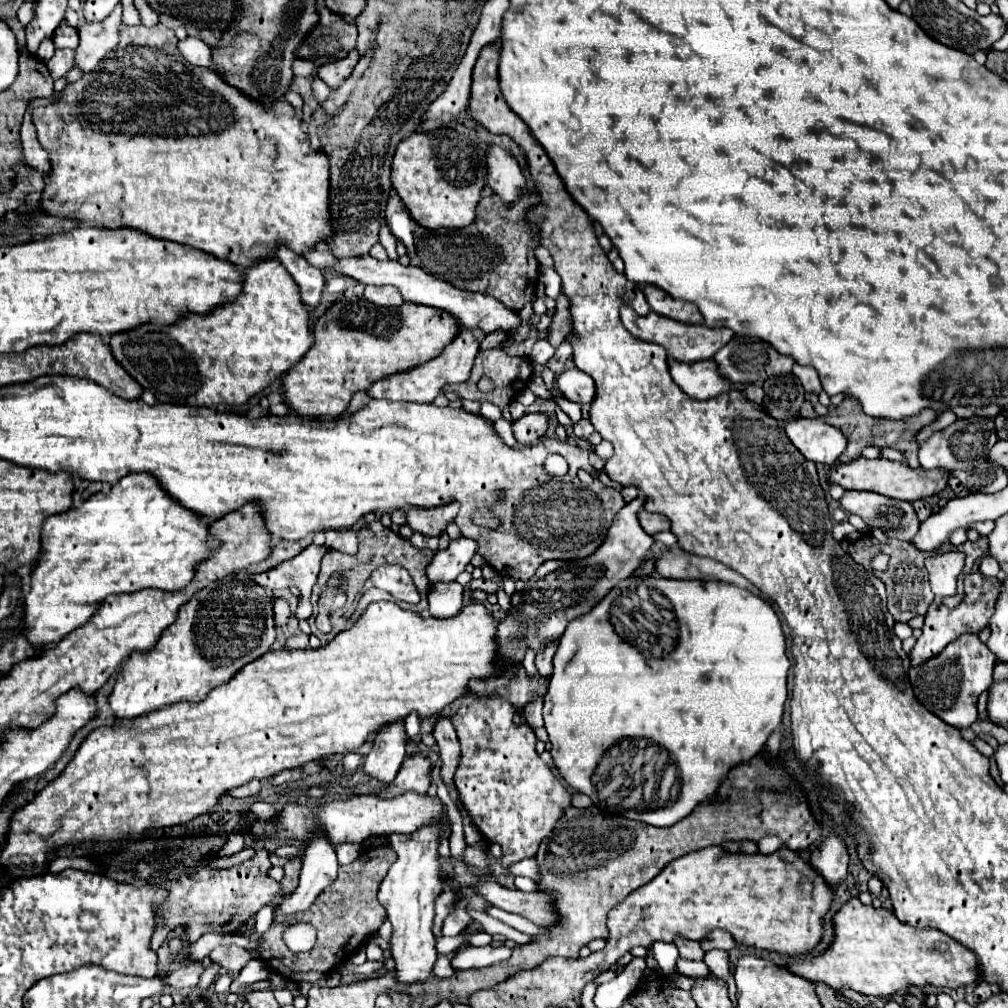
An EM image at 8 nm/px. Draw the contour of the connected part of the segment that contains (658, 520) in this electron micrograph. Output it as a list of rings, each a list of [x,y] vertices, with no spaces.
[[[640,510],[638,512],[638,520],[640,520],[640,526],[644,528],[644,532],[650,534],[650,536],[670,528],[670,520],[666,516],[662,516],[662,514],[650,514],[646,510]]]

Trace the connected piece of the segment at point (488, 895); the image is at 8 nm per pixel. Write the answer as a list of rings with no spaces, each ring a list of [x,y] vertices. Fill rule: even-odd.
[[[480,880],[472,886],[460,888],[460,900],[470,902],[470,898],[474,896],[482,896],[490,904],[506,912],[520,914],[538,926],[554,926],[554,910],[550,910],[550,898],[546,898],[546,894],[510,890],[494,880],[490,882]]]

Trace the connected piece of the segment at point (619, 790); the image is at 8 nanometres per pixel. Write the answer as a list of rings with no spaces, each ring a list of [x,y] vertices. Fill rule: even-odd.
[[[630,576],[618,584],[618,588],[610,590],[610,594],[586,614],[586,618],[576,618],[566,626],[558,650],[554,654],[554,672],[550,676],[548,692],[544,696],[544,728],[548,732],[548,738],[552,742],[552,758],[564,780],[576,788],[578,792],[586,794],[592,798],[592,802],[614,814],[622,814],[626,818],[634,818],[652,826],[670,826],[676,824],[678,820],[686,818],[696,804],[708,800],[714,800],[714,794],[718,786],[724,782],[726,774],[754,756],[762,750],[770,734],[782,724],[782,710],[786,702],[786,680],[788,680],[788,670],[790,670],[790,660],[786,656],[786,636],[782,630],[782,622],[778,614],[772,610],[772,606],[762,600],[760,596],[742,590],[734,584],[728,582],[704,582],[704,580],[670,580],[670,578],[660,578],[660,576]],[[660,752],[668,752],[674,766],[678,766],[678,782],[682,782],[682,790],[678,792],[678,798],[674,802],[668,802],[666,806],[658,810],[646,810],[648,814],[638,814],[638,810],[626,808],[624,806],[624,788],[632,790],[638,786],[638,780],[642,778],[642,768],[646,762],[650,762],[654,756],[660,756]]]

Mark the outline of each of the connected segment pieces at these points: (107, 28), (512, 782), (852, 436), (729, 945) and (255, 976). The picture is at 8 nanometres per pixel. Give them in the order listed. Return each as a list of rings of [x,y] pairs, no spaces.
[[[120,6],[100,22],[86,22],[78,28],[80,46],[76,48],[76,66],[84,72],[90,72],[98,66],[98,62],[118,46],[122,26],[122,10]]]
[[[506,698],[476,700],[466,702],[452,716],[452,724],[458,732],[462,746],[460,766],[454,774],[454,784],[460,794],[460,802],[470,814],[474,826],[490,844],[502,846],[502,866],[510,866],[518,860],[532,858],[538,852],[540,842],[550,834],[556,822],[562,818],[562,812],[572,806],[572,796],[566,786],[556,778],[552,768],[536,752],[536,736],[528,724],[514,724],[514,706]]]
[[[844,398],[842,404],[836,406],[836,410],[822,420],[842,430],[848,440],[846,450],[838,458],[840,462],[856,460],[866,446],[884,448],[884,420],[864,414],[860,402],[854,398]]]
[[[712,930],[712,932],[710,932],[710,938],[706,936],[700,944],[702,944],[704,948],[706,948],[706,944],[708,944],[708,948],[710,948],[710,950],[714,950],[714,948],[732,950],[732,948],[736,946],[736,940],[734,940],[726,930]]]
[[[251,959],[240,971],[239,975],[234,978],[230,986],[230,991],[236,993],[237,989],[249,983],[267,979],[269,968],[264,966],[264,962],[259,959]]]

